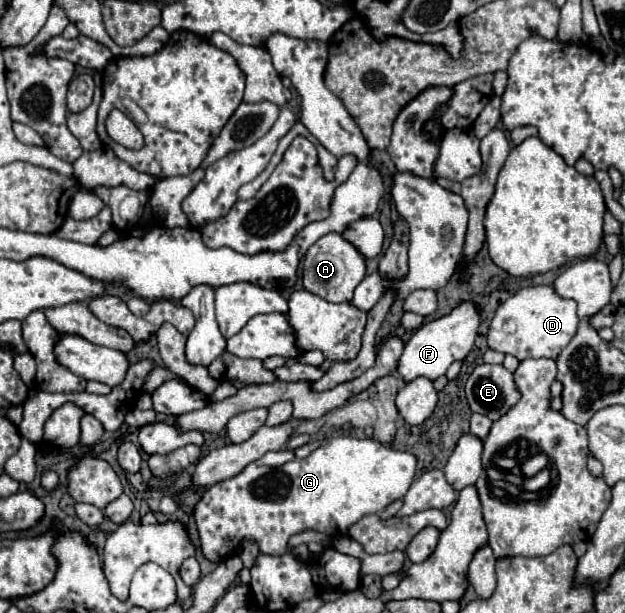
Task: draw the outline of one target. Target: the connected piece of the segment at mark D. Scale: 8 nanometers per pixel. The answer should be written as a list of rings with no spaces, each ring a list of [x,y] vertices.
[[[529,285],[511,295],[495,311],[495,317],[487,331],[487,343],[491,349],[515,355],[523,359],[549,357],[555,359],[563,347],[573,339],[577,331],[577,303],[557,295],[553,285]]]

